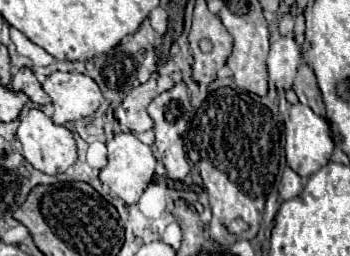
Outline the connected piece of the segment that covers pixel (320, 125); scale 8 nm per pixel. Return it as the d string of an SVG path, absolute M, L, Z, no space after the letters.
M295 104L289 110L289 124L285 126L285 160L287 164L301 176L307 178L309 174L323 168L333 152L333 140L329 136L329 124L325 118L317 116L311 108L303 104Z

